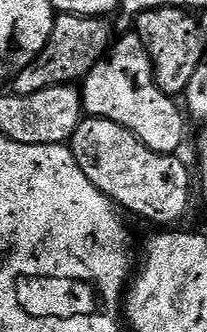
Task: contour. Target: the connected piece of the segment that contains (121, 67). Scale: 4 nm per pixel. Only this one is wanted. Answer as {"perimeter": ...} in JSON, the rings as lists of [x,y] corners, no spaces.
{"perimeter":[[[129,31],[126,37],[112,42],[109,52],[84,77],[80,90],[81,104],[88,116],[111,119],[111,123],[127,127],[151,151],[176,154],[185,141],[186,114],[174,98],[158,87],[153,64],[136,32]]]}

